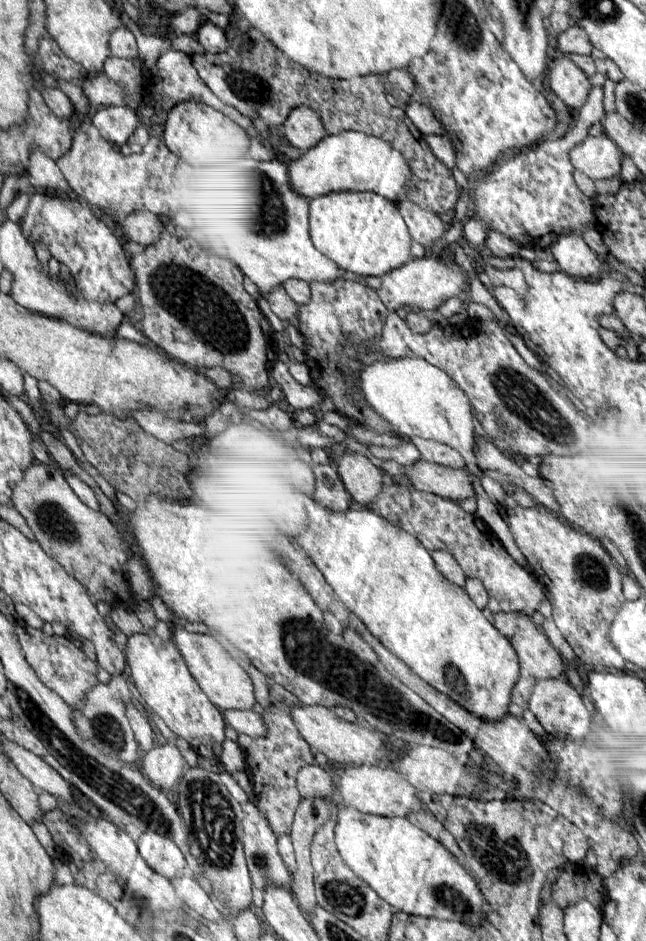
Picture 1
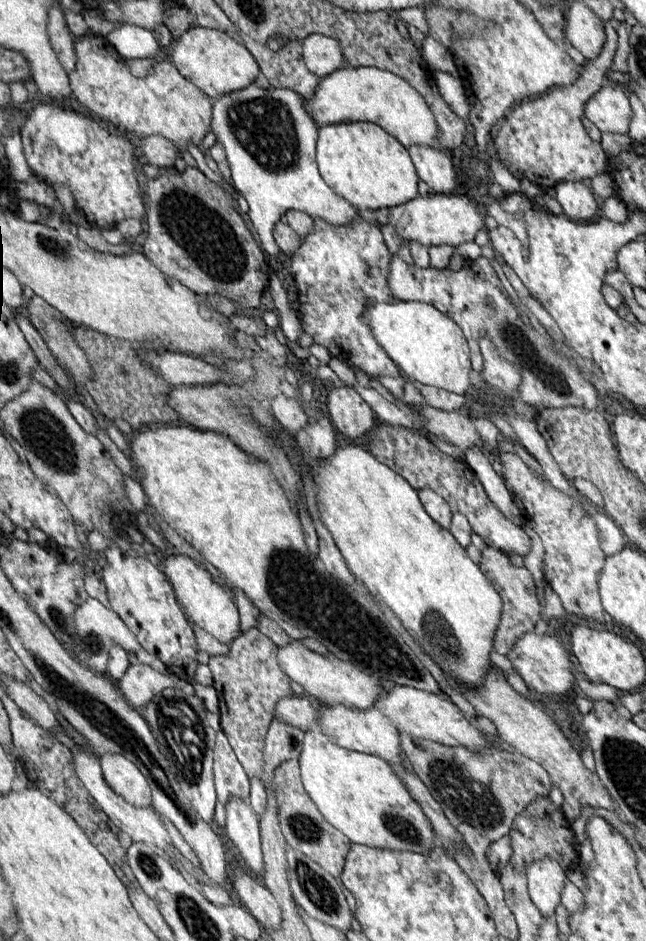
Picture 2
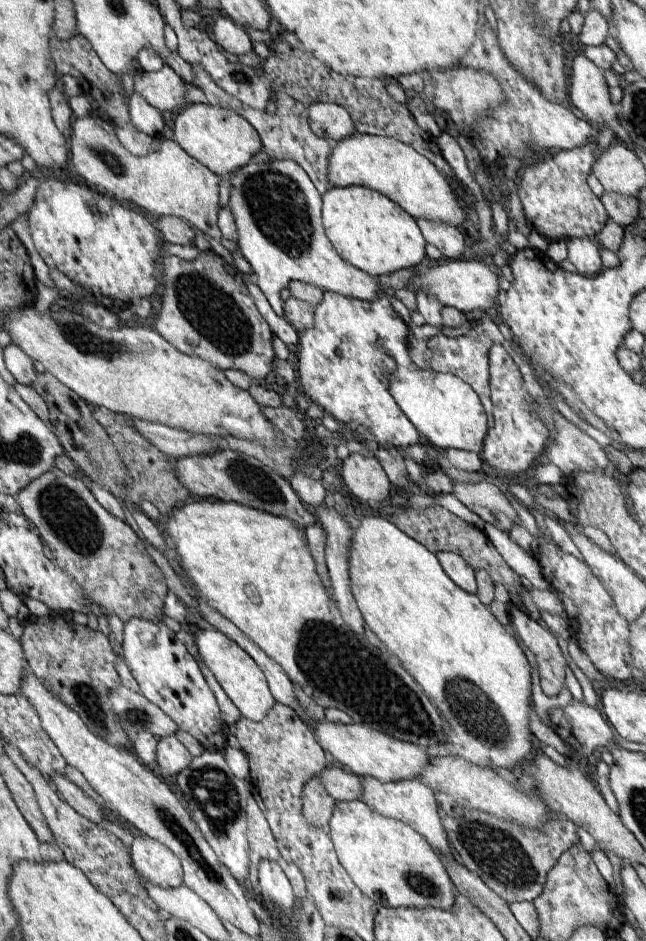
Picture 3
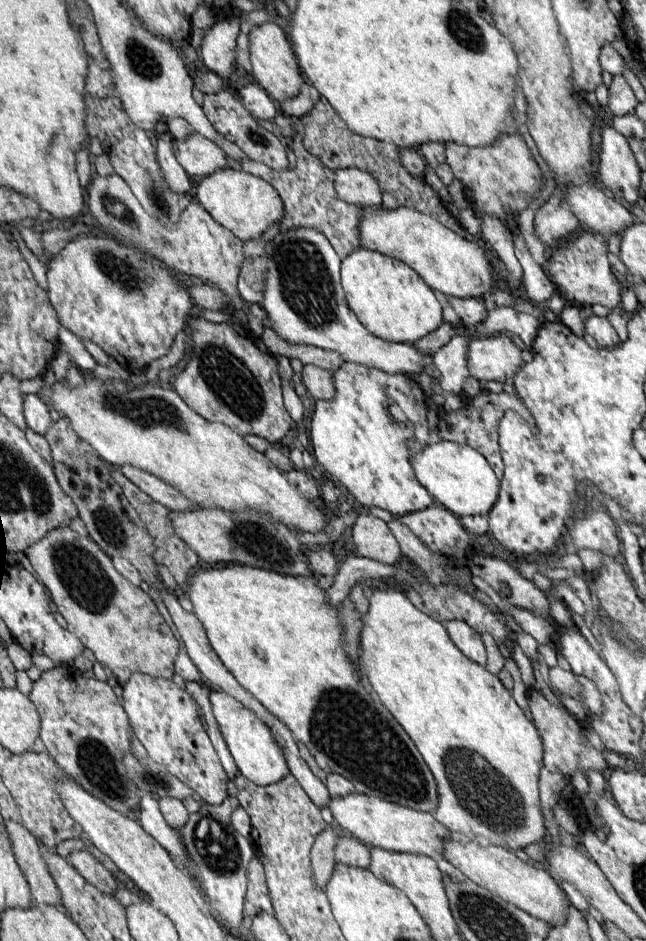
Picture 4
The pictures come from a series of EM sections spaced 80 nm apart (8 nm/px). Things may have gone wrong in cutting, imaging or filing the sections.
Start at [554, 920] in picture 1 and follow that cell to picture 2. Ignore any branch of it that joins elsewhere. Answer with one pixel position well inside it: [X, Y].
[530, 920]

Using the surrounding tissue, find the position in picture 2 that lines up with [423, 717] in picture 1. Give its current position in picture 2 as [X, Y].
[395, 652]

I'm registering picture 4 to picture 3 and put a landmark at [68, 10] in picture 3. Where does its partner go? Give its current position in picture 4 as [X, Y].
[92, 65]

